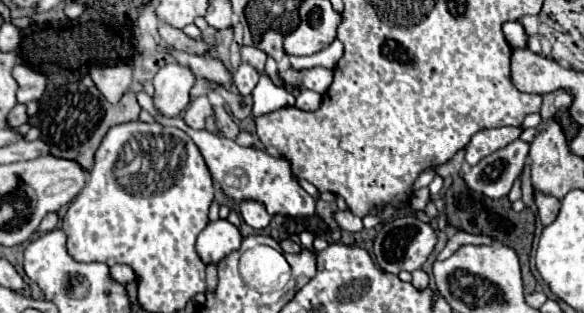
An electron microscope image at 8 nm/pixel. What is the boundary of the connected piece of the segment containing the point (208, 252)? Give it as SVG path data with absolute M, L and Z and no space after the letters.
M216 220L210 222L196 240L196 252L200 254L200 258L210 264L210 262L220 262L226 254L234 252L240 248L242 242L242 234L240 230L228 222L228 220Z

